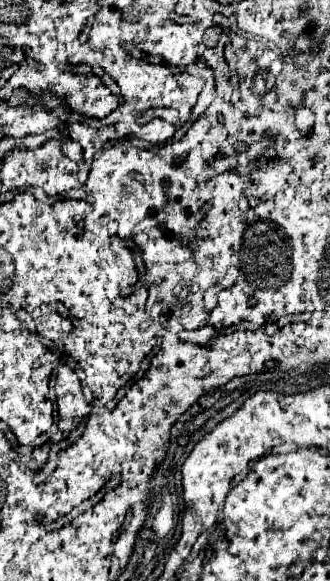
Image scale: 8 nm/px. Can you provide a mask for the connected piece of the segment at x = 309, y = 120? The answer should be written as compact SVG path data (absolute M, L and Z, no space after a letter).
M304 106L304 110L300 112L300 116L296 116L296 126L298 126L302 132L310 132L312 124L314 124L314 114L312 114L310 108Z

